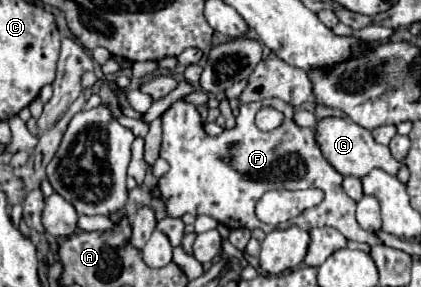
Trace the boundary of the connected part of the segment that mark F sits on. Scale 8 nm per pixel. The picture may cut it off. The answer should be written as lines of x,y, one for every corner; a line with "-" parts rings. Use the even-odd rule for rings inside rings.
277,99
241,105
236,127
224,129
219,136
213,138
203,131
201,117
193,105
185,101
173,103
163,113
161,145
161,157
171,165
171,169
159,179
159,191
161,199
167,205
167,215
209,215
229,229
247,227
263,229
265,233
269,233
273,227
261,223
255,217
255,203
265,191
319,187
325,193
323,203
297,217
295,225
307,231
313,227
329,225
339,229
349,241
367,243
371,247
383,245
377,233
359,227
355,219
355,201
341,187
343,175
325,161
315,135
315,129
299,127
293,121
293,107
289,103
-
265,105
277,107
285,115
283,123
273,131
261,131
255,124
256,114

